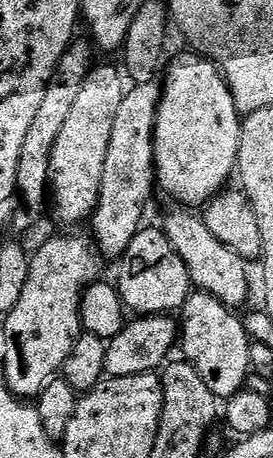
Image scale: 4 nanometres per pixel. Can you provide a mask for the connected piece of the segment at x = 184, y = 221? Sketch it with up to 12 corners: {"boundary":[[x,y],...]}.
{"boundary":[[175,209],[161,230],[204,295],[240,309],[248,264]]}

